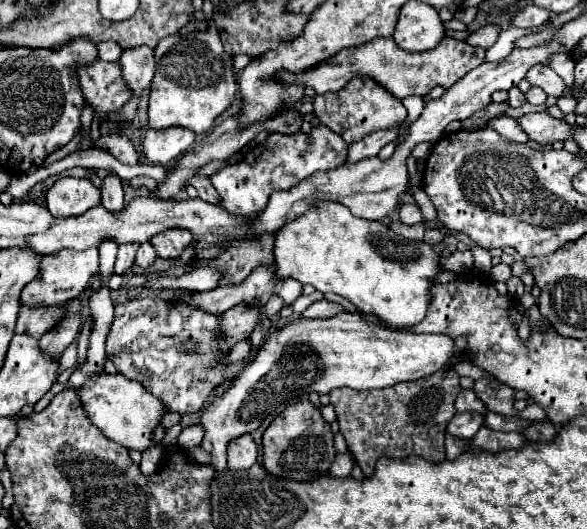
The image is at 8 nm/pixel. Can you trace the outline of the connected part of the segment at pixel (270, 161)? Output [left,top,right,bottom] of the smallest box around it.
[211,125,349,217]

